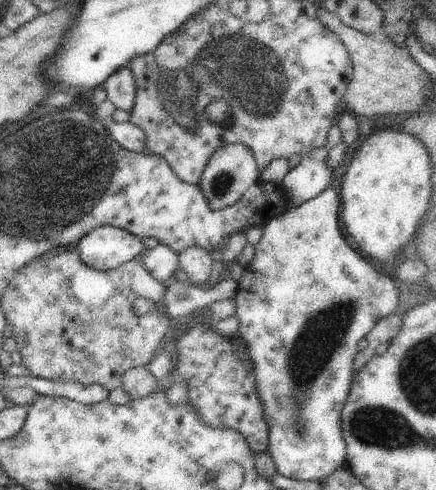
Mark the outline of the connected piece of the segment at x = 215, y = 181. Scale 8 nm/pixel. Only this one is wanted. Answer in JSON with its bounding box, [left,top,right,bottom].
[199,142,261,210]

